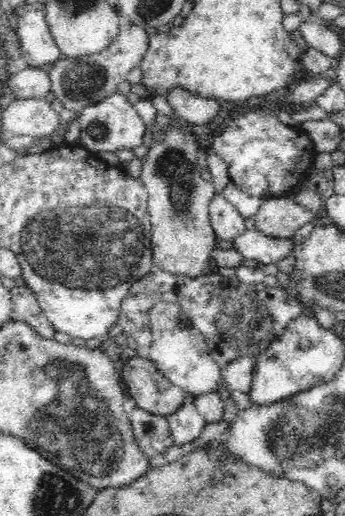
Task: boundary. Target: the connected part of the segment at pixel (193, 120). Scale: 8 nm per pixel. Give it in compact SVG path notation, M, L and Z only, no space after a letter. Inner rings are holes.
M175 89L167 98L176 118L183 118L193 126L207 126L219 118L221 105L217 101L204 101L186 90Z

